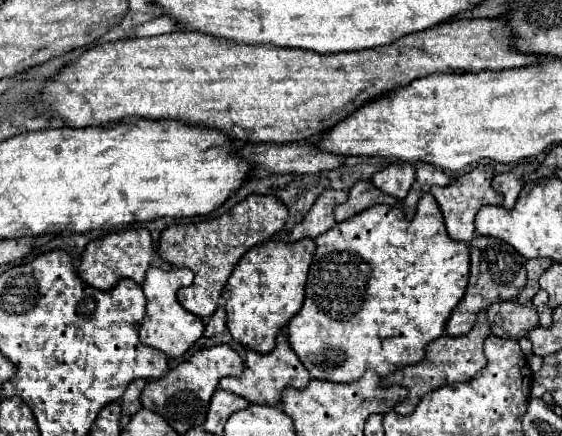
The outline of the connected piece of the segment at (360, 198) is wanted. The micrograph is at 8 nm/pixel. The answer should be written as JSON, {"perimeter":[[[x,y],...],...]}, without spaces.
{"perimeter":[[[357,181],[351,191],[349,191],[349,199],[341,205],[335,207],[335,219],[341,223],[373,205],[379,205],[379,203],[385,203],[385,205],[399,205],[399,201],[395,201],[393,197],[387,197],[385,193],[379,193],[379,189],[375,189],[369,181]]]}

